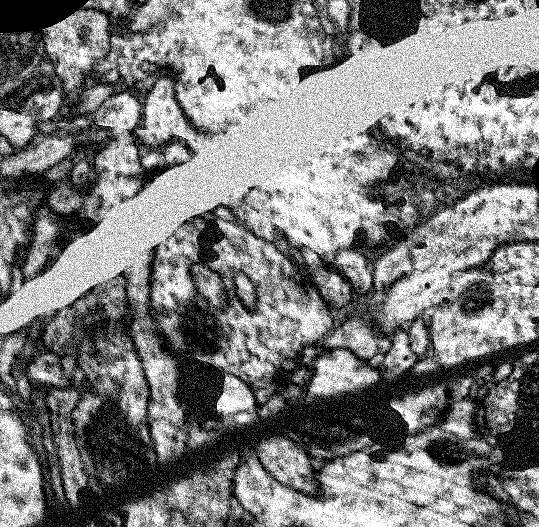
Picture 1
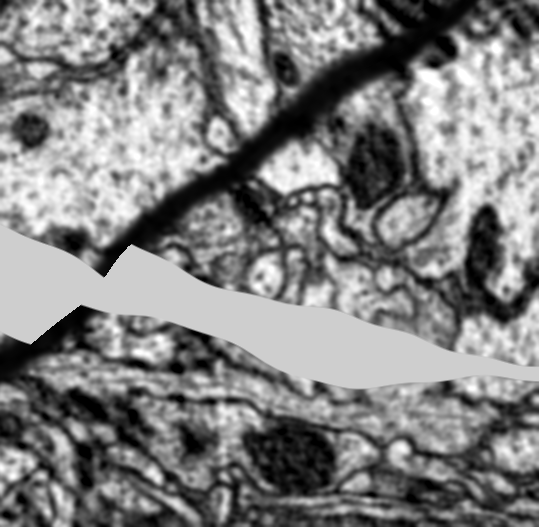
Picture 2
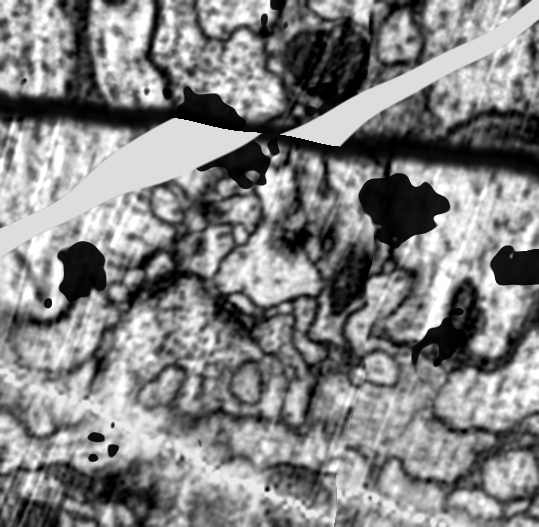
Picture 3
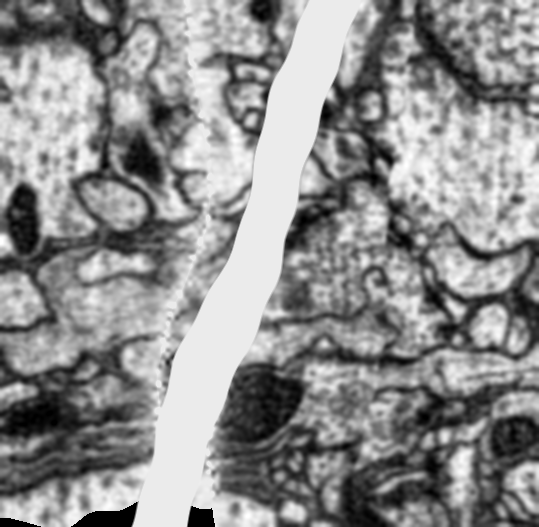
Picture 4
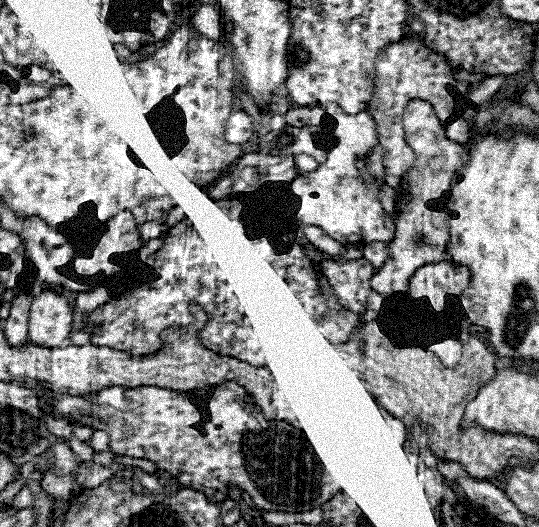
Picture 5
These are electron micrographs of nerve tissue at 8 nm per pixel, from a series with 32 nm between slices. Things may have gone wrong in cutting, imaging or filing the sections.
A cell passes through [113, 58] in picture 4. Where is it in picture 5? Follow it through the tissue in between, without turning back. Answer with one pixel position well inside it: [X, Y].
[422, 228]

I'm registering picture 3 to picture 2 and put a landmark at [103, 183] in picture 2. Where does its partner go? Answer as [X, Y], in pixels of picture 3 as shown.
[46, 248]

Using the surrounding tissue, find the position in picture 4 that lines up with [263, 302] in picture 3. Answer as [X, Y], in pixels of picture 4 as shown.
[228, 199]

